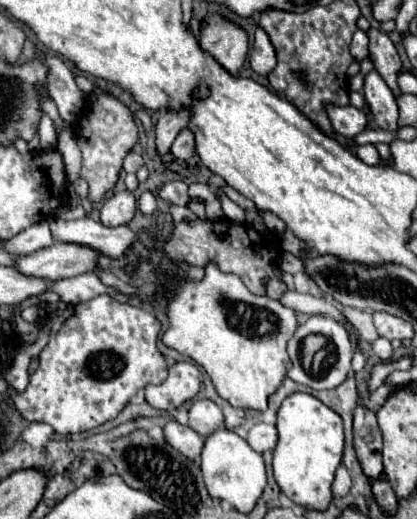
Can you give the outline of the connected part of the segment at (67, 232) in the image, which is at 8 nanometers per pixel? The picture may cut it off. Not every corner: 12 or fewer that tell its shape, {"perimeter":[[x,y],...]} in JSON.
{"perimeter":[[88,215],[50,219],[58,243],[88,245],[122,257],[138,241],[126,225],[106,227]]}

